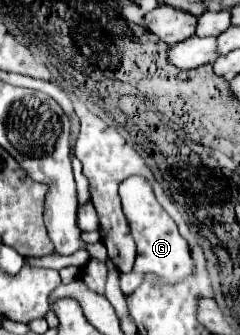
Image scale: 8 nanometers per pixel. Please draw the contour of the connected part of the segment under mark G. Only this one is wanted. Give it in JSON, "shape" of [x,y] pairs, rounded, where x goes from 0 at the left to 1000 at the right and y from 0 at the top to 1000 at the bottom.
{"shape":[[[600,528],[525,534],[500,552],[500,594],[508,594],[517,636],[533,648],[542,684],[550,684],[550,707],[558,707],[558,719],[575,731],[575,767],[567,767],[558,809],[533,815],[533,821],[508,821],[508,833],[500,833],[517,881],[558,869],[592,845],[600,809],[650,815],[692,845],[733,845],[733,839],[758,839],[775,821],[792,821],[808,809],[808,779],[792,767],[783,725],[742,696],[742,678],[717,660],[717,648],[642,594],[625,546]]]}

